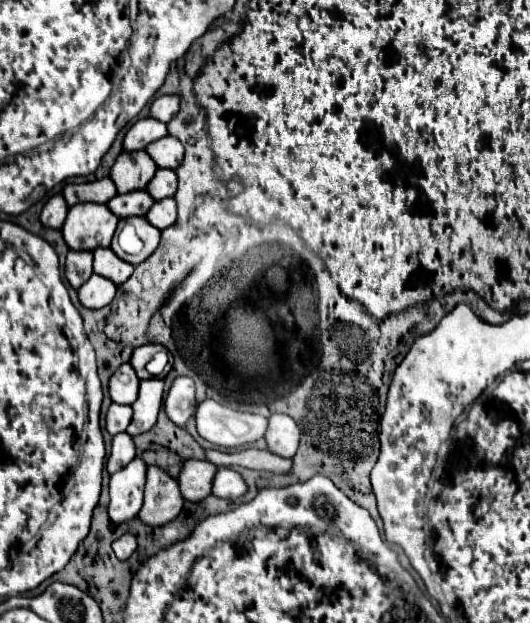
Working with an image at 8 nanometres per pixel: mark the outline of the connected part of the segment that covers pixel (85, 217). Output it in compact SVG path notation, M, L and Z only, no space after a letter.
M76 204L68 210L62 234L70 250L108 248L116 224L118 218L106 204Z

